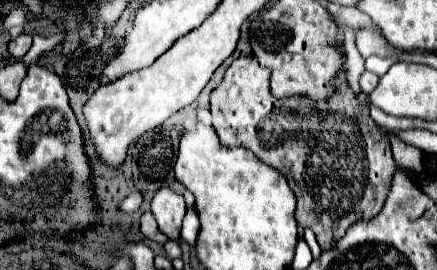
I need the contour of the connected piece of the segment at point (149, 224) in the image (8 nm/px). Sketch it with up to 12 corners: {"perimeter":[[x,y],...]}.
{"perimeter":[[151,211],[141,215],[141,233],[149,241],[165,245],[169,239],[159,231]]}

